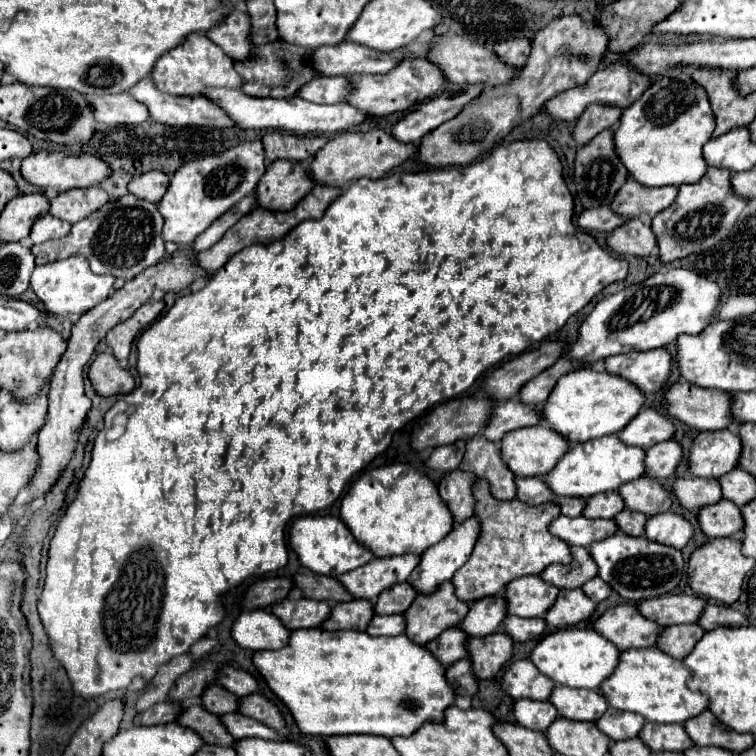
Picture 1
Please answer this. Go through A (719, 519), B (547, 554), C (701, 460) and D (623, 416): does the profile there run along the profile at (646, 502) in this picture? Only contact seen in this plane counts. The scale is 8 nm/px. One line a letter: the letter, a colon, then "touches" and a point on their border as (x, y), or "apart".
A: apart
B: apart
C: apart
D: apart

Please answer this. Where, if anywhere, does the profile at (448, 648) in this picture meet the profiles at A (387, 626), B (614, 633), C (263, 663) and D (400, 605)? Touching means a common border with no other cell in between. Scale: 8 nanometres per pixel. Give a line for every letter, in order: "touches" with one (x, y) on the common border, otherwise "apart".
A: apart
B: apart
C: touches (435, 656)
D: apart

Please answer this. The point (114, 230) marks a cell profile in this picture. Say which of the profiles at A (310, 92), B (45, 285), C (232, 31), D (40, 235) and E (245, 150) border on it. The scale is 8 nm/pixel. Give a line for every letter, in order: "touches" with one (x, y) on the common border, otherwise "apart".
A: apart
B: touches (84, 258)
C: apart
D: touches (55, 238)
E: touches (162, 223)

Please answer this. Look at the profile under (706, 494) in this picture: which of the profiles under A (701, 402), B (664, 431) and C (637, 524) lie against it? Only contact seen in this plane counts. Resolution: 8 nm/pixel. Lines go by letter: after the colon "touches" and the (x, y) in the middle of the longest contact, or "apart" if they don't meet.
A: apart
B: apart
C: apart

